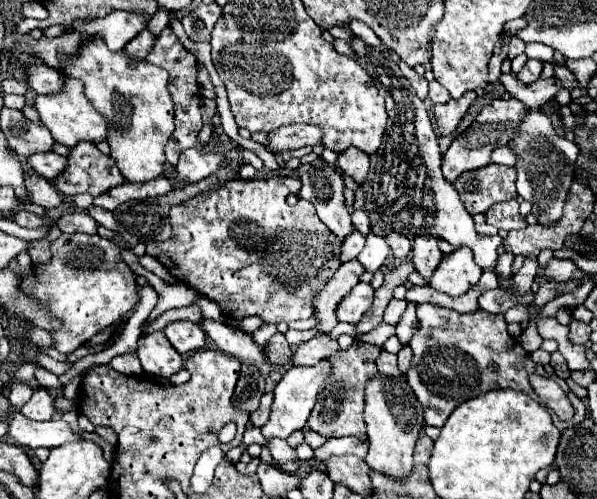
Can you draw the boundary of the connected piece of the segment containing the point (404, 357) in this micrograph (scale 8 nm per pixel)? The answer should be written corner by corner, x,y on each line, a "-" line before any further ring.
406,345
406,347
402,347
400,353
398,353
398,369
400,369
400,373
406,375
406,371
408,371
408,367
410,367
410,359
412,359
412,349

